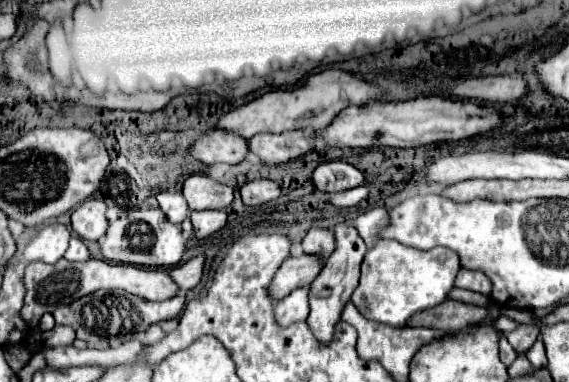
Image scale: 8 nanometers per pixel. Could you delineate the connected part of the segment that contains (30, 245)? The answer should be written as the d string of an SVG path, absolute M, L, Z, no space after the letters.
M60 223L46 225L26 243L22 251L22 259L24 263L32 263L32 261L56 263L60 257L64 257L68 249L68 239L70 239L70 231L64 225Z

